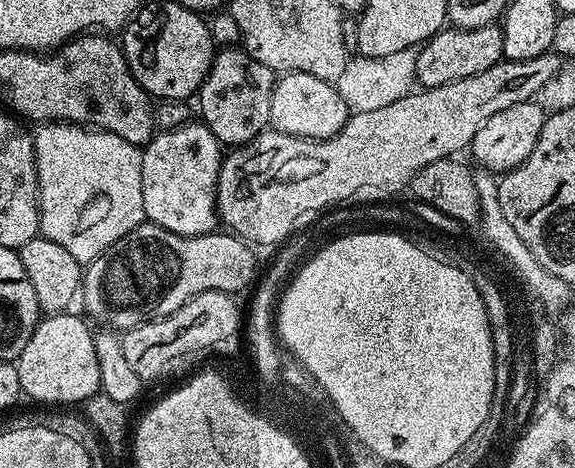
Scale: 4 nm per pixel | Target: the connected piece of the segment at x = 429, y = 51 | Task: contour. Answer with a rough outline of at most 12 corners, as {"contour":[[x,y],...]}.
{"contour":[[440,28],[415,53],[421,87],[478,76],[504,31]]}

